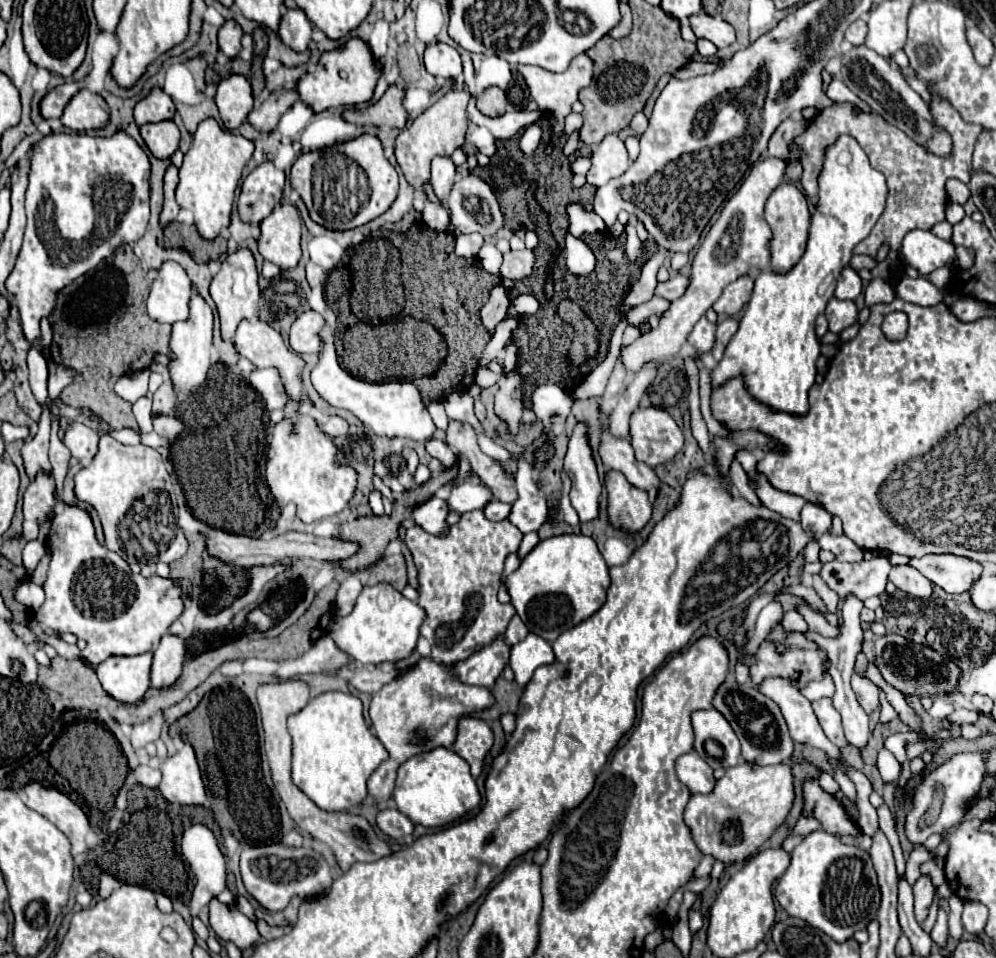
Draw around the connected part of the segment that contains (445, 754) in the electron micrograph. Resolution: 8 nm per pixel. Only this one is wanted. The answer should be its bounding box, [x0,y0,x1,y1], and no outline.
[395,749,481,827]

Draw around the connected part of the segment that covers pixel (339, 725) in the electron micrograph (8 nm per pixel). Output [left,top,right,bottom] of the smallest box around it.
[289,691,387,811]

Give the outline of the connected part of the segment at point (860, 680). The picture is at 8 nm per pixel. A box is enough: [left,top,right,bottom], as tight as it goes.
[853,675,879,713]

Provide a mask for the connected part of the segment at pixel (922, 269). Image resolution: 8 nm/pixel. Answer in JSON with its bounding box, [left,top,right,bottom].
[903,231,955,277]

